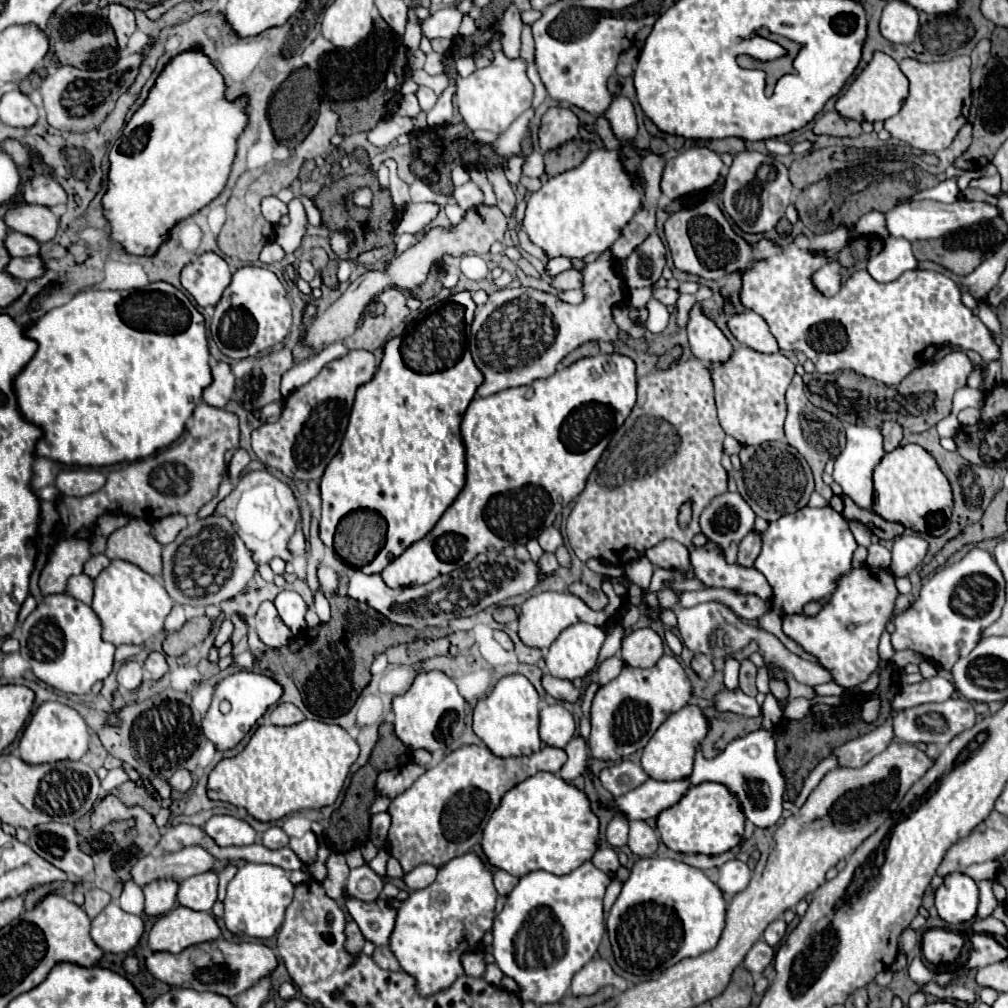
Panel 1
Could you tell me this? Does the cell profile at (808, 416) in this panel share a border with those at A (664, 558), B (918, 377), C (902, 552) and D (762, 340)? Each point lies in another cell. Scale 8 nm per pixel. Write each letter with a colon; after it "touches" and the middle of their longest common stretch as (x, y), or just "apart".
A: apart
B: touches (816, 405)
C: apart
D: apart

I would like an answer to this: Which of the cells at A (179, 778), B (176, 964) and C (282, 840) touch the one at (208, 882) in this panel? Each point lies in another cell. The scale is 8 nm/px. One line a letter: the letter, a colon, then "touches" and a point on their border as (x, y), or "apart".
A: apart
B: apart
C: apart

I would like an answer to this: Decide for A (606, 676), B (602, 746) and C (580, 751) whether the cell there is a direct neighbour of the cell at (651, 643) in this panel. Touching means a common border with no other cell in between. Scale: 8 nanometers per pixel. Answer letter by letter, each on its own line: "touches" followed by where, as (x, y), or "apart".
A: touches (622, 660)
B: touches (645, 667)
C: apart

